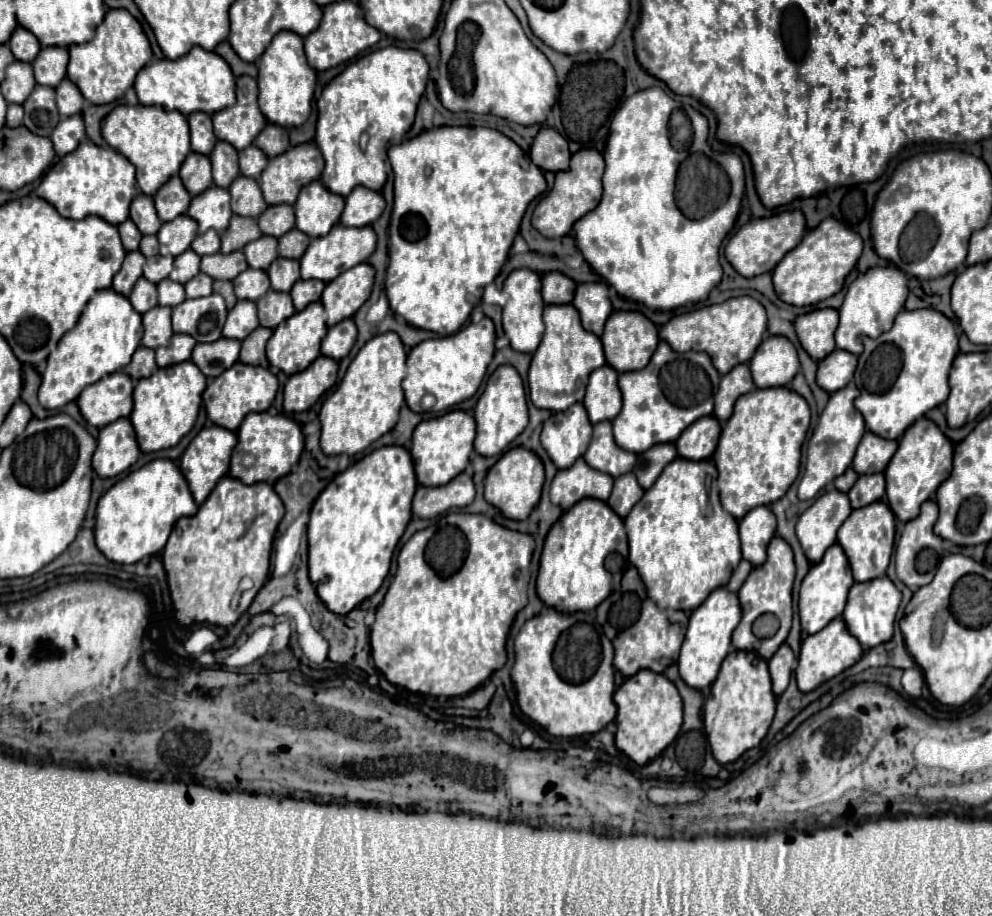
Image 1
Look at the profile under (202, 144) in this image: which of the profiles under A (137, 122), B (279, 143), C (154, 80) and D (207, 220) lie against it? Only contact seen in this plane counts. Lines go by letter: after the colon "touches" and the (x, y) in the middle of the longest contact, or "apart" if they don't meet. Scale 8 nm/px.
A: touches (189, 133)
B: apart
C: touches (199, 110)
D: apart

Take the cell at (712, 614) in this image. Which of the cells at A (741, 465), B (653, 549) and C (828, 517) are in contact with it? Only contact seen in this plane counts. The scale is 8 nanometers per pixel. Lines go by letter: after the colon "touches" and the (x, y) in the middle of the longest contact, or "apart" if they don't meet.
A: apart
B: touches (707, 596)
C: apart

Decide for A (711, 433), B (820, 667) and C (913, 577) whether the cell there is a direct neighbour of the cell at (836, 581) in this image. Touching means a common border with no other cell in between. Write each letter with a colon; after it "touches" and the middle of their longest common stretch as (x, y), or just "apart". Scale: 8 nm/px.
A: apart
B: touches (824, 627)
C: apart

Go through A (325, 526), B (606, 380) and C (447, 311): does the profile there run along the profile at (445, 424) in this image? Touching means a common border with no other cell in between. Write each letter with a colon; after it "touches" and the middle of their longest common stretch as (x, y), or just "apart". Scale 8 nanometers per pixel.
A: touches (413, 465)
B: apart
C: apart

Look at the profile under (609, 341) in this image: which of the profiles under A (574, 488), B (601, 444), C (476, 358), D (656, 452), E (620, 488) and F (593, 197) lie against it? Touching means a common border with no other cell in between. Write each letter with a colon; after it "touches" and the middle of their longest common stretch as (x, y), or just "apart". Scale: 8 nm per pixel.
A: apart
B: apart
C: apart
D: apart
E: apart
F: apart

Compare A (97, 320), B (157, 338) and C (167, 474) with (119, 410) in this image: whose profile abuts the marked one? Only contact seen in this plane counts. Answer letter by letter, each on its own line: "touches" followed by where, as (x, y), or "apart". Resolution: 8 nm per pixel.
A: touches (98, 380)
B: apart
C: apart

